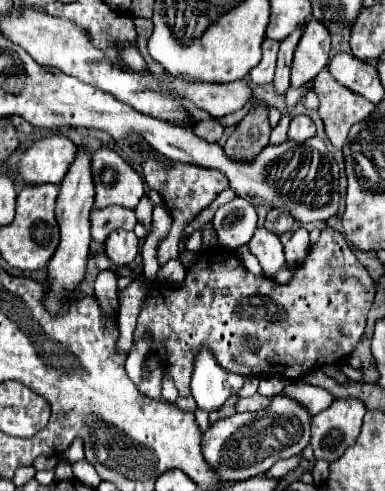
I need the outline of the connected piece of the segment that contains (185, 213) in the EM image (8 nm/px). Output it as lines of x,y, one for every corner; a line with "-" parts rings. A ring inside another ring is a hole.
150,151
146,155
146,161
142,163
142,173
144,173
144,179
146,179
148,187
156,189
162,195
164,207
168,209
168,213
172,217
172,227
170,227
168,235
158,243
158,251
156,251
158,263
162,267
166,261
178,259
180,249
176,245
176,237
182,235
184,227
194,217
198,217
200,211
206,209
228,187
228,179
218,169
200,169
196,165
184,165
180,161
170,161
170,165
166,165
162,161
156,161
156,153
154,151

